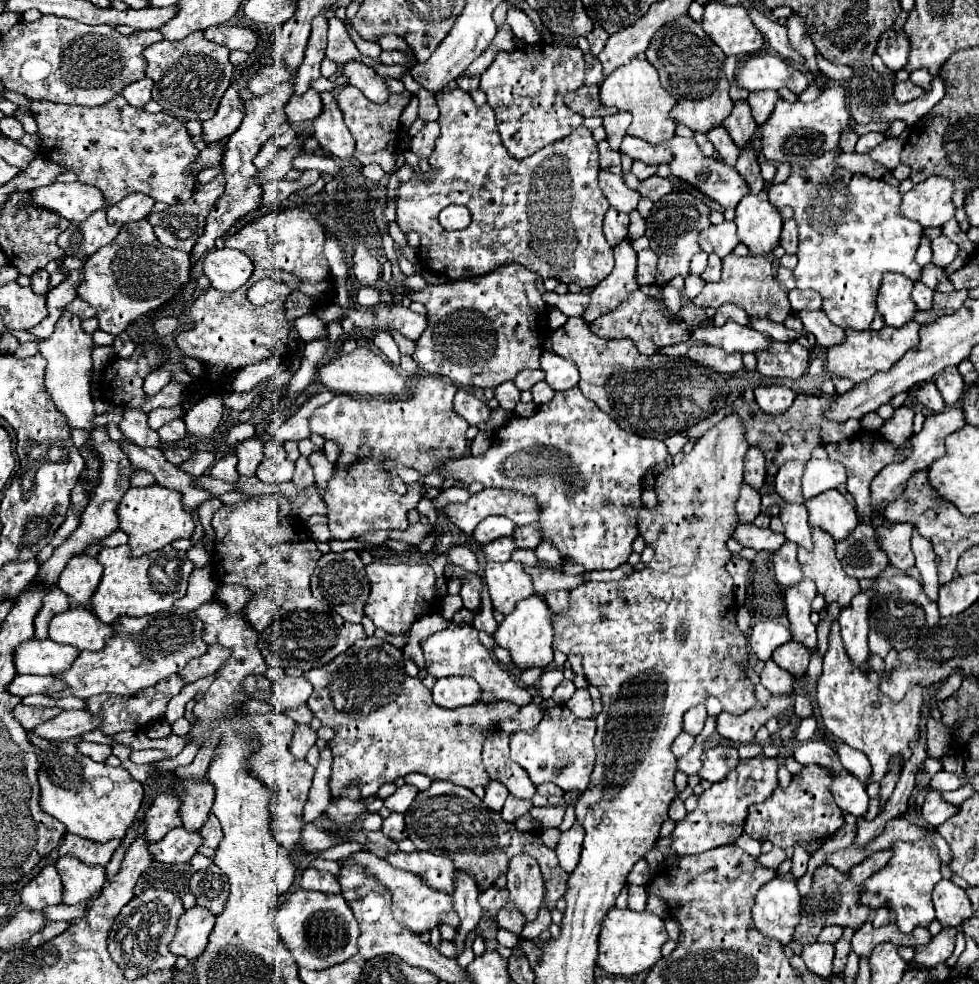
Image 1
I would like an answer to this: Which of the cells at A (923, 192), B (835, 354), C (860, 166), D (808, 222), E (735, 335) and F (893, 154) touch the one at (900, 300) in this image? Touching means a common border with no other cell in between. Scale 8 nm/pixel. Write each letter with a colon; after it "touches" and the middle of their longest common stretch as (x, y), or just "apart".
A: apart
B: touches (898, 325)
C: apart
D: touches (881, 281)
E: apart
F: apart

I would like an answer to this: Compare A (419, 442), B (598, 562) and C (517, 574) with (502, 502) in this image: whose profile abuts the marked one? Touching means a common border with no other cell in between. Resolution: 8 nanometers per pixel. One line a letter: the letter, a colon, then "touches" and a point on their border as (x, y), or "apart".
A: apart
B: touches (521, 492)
C: apart

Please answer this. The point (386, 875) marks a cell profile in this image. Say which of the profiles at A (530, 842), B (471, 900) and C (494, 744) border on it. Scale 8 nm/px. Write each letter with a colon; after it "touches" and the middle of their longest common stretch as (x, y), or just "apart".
A: apart
B: touches (453, 901)
C: apart

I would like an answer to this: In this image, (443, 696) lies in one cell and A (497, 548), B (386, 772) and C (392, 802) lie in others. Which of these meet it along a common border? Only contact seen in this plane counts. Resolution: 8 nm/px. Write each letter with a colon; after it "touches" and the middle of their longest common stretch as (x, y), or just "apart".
A: apart
B: touches (450, 708)
C: apart

